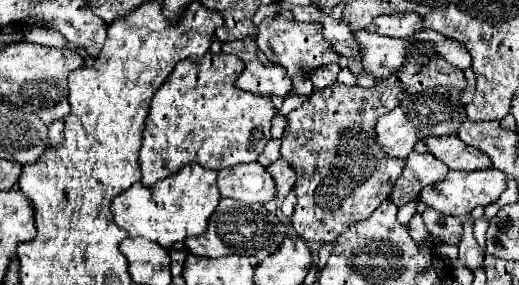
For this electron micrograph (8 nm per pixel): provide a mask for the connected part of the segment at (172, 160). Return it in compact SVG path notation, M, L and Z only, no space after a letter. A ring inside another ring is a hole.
M206 53L202 57L188 57L176 65L172 75L164 81L164 85L154 93L150 103L150 113L146 117L146 127L142 131L142 147L140 147L140 171L142 183L154 185L156 181L180 171L182 165L200 163L206 169L224 169L230 165L252 163L264 151L264 145L270 139L270 121L276 113L286 115L286 109L276 111L270 103L270 97L258 97L254 93L242 91L234 85L236 77L244 71L244 61L236 55L226 53Z

